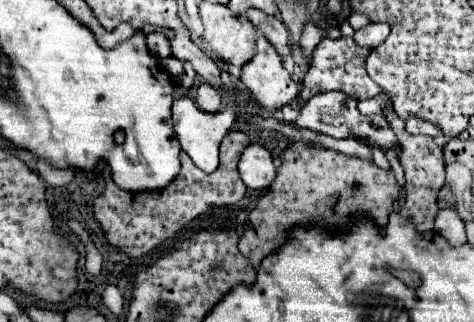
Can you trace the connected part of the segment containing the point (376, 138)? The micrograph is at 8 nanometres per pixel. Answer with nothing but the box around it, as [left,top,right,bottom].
[294,92,400,152]

